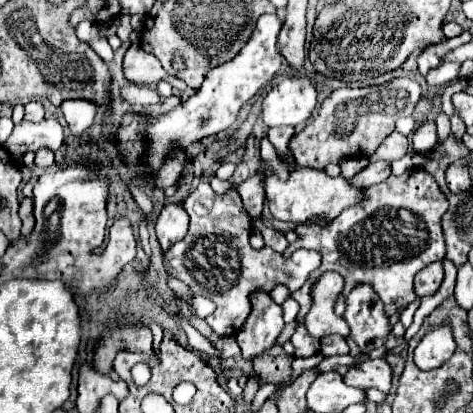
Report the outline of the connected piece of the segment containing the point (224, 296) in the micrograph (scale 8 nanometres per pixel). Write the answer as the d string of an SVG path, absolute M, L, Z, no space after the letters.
M207 181L199 183L183 201L183 207L191 217L189 231L181 241L171 245L163 263L169 275L181 279L193 293L199 293L217 305L215 313L205 321L219 335L235 335L241 329L249 315L249 293L253 293L253 289L271 291L275 285L285 283L292 293L301 288L311 271L321 264L321 255L313 250L299 249L289 259L283 259L283 255L275 253L271 247L255 251L249 245L253 223L235 189L217 195Z

